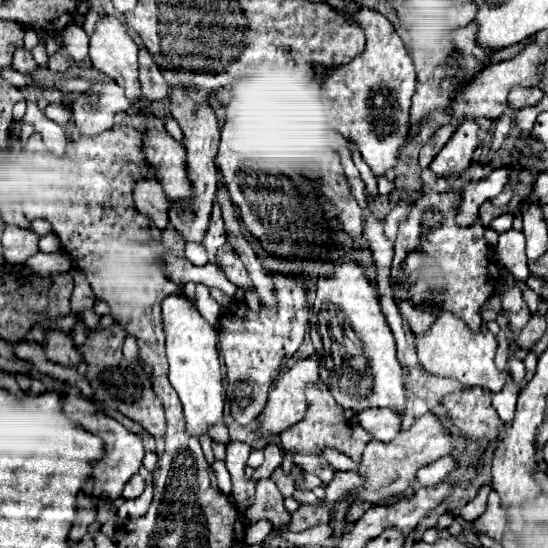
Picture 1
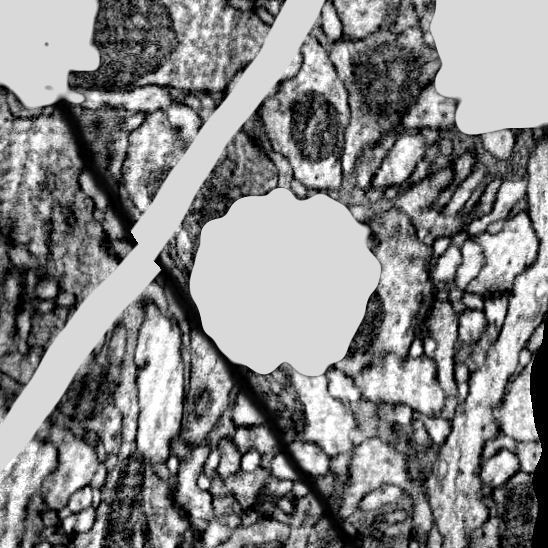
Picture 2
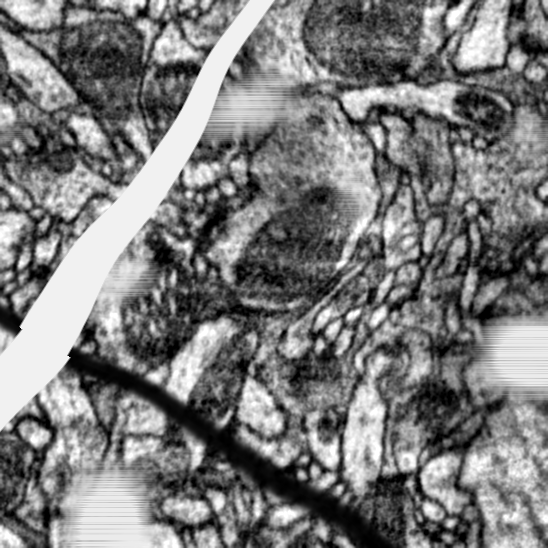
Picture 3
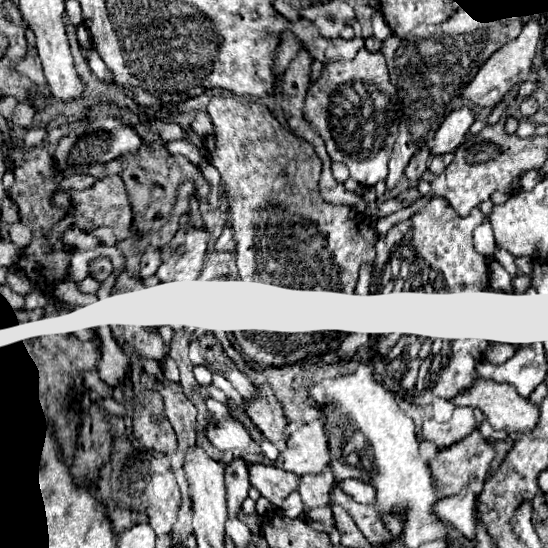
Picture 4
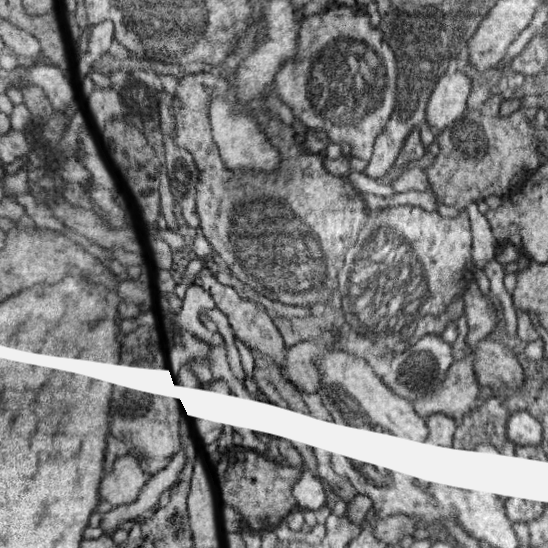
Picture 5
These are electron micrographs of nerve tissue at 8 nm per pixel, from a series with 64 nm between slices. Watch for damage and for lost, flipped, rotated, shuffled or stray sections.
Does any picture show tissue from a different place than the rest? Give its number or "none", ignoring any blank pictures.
none

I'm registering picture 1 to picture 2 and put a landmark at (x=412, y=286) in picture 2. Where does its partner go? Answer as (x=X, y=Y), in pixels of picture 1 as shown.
(x=479, y=264)

